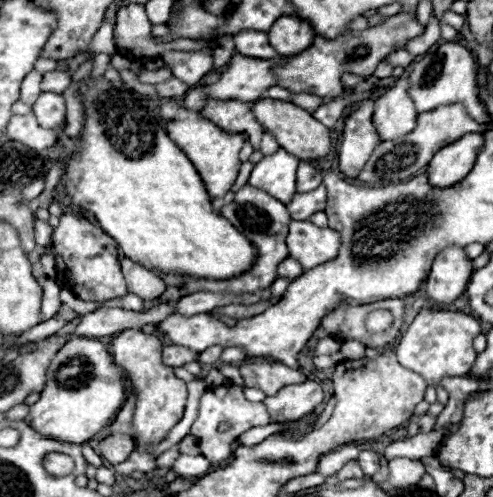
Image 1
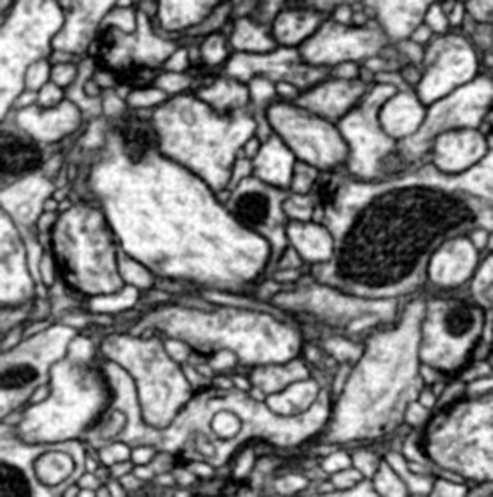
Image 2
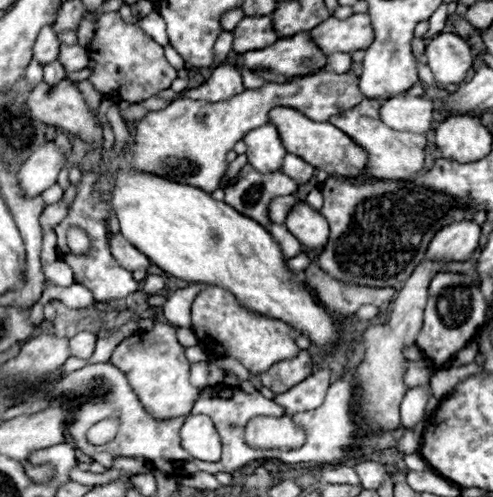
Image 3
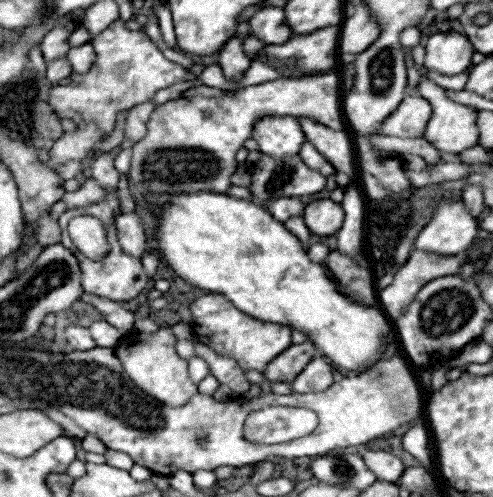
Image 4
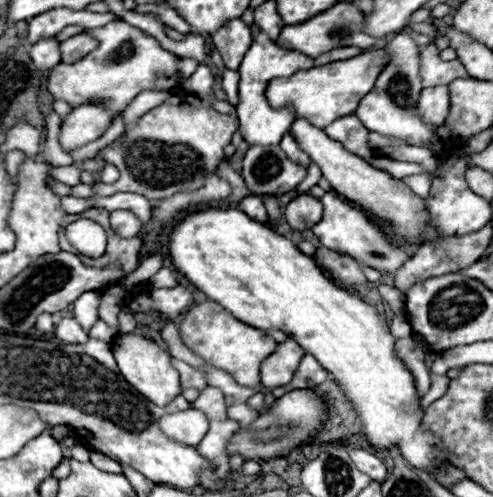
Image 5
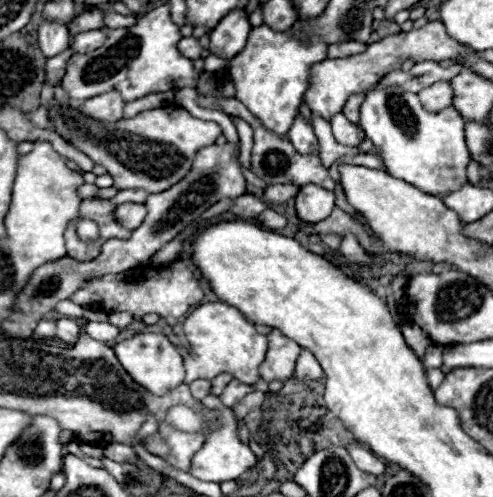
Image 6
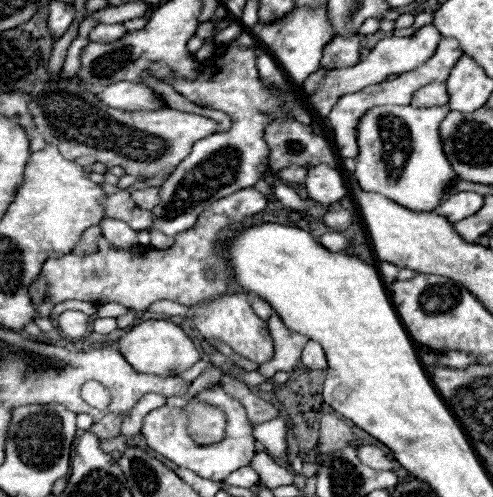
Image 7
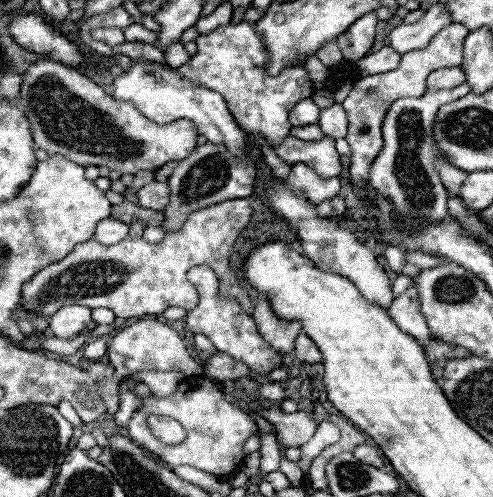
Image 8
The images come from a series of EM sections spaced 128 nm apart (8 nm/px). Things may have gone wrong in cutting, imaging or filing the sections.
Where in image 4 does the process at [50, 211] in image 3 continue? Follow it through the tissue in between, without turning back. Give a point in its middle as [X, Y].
[91, 193]

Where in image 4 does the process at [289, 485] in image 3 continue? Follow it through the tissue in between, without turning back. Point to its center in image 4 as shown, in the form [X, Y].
[272, 489]

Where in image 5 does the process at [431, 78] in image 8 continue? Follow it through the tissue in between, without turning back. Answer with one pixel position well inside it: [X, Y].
[434, 102]

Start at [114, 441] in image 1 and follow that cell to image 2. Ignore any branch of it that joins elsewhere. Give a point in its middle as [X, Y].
[112, 455]

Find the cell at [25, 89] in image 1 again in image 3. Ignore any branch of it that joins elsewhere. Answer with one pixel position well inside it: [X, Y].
[47, 48]

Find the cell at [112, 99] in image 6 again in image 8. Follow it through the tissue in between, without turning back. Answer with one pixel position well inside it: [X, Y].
[157, 93]

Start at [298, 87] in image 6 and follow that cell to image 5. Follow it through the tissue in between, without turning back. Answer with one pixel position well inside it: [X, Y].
[258, 124]

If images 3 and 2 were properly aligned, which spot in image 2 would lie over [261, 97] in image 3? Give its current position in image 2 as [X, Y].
[265, 96]

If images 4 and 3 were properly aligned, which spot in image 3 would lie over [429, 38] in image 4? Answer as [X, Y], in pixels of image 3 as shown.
[436, 32]

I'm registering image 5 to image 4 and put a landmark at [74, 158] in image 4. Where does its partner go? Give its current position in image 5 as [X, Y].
[65, 160]

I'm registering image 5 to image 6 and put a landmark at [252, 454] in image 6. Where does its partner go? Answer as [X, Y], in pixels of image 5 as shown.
[250, 459]

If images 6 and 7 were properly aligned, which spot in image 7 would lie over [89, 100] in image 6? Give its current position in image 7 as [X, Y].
[93, 97]

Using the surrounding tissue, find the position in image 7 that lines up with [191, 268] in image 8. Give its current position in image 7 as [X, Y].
[200, 260]

